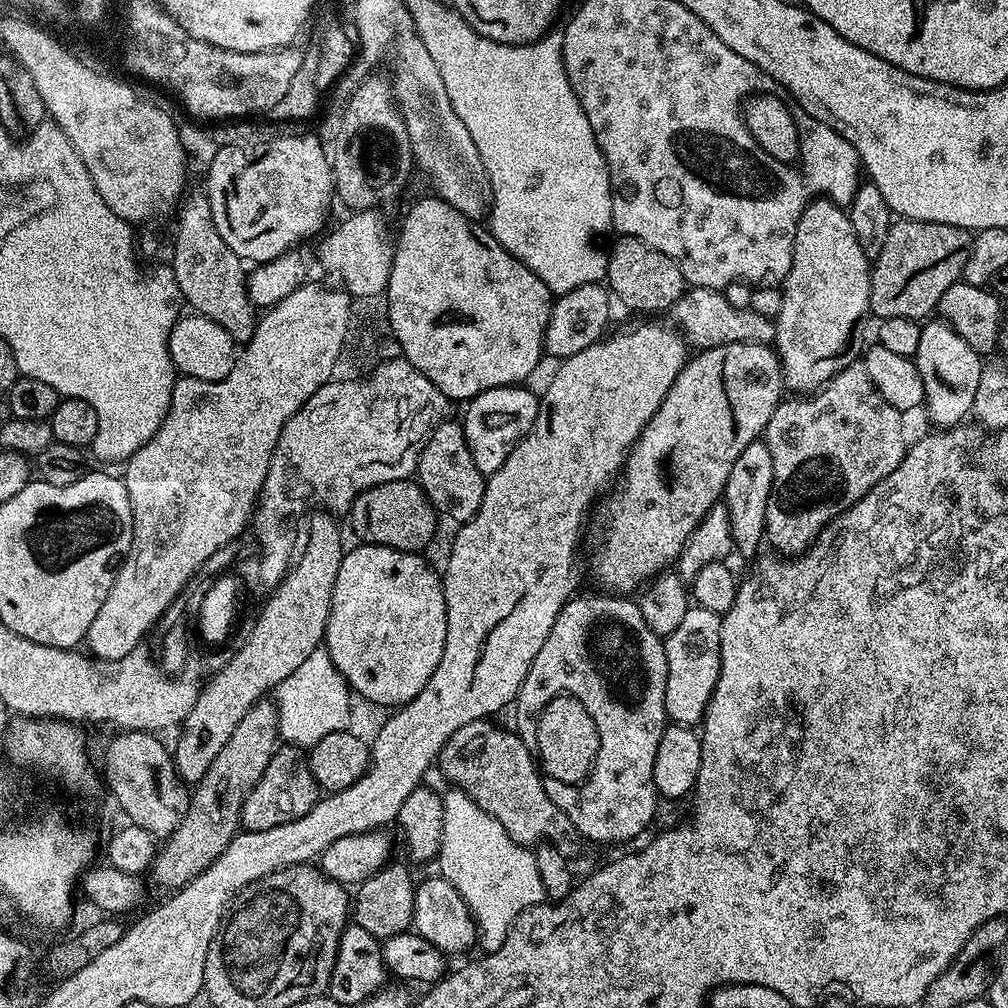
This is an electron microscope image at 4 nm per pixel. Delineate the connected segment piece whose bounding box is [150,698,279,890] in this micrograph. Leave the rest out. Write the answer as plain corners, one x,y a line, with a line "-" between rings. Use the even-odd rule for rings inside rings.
268,698
257,702
241,718
238,726
234,726
234,734
230,734
230,742
226,742
226,746
222,746
222,750
218,754
218,758
214,758
207,776
195,785
188,803
188,813
181,818
180,825
159,845
150,867
150,875
152,874
152,880
158,887
168,888
167,890
183,888
195,876
202,874
202,870
206,870
212,865
218,858
218,854
222,854
224,847
241,827
240,811
245,798
248,797
248,792
256,785
258,778
262,778
266,766
270,766
270,758
278,747
278,726
279,716
276,713
275,703

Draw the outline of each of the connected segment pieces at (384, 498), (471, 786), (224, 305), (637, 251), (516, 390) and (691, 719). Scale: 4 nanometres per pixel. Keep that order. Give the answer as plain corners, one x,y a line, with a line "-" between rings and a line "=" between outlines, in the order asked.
415,479
395,480
363,492
350,509
352,532
357,541
393,548
399,552
423,553
436,536
438,513
=
491,719
475,720
456,730
453,736
447,739
437,758
438,768
440,766
445,778
454,783
452,785
471,797
480,809
486,811
502,825
515,844
530,848
547,842
555,847
565,847
565,842
576,834
568,812
565,809
562,810
548,794
535,756
522,742
519,733
512,730
508,732
494,723
496,722
=
203,190
189,191
177,211
176,234
172,252
175,289
197,315
216,321
238,344
252,339
258,314
249,302
245,263
227,246
214,226
213,211
=
617,235
612,248
607,249
608,274
607,287
617,301
620,300
632,312
665,312
684,297
686,281
682,270
676,265
676,260
662,250
654,250
654,246
646,246
633,236
=
509,386
491,388
467,401
462,419
465,441
468,443
474,464
483,474
491,474
500,469
506,458
514,450
519,440
532,431
536,415
540,409
540,400
528,389
528,386
=
690,606
678,627
664,640
668,677
664,710
673,724
696,726
704,719
720,673
721,613

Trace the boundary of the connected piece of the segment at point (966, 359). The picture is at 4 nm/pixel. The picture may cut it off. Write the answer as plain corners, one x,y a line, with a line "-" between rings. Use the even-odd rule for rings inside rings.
932,318
921,327
914,359
924,387
923,407
928,408
929,418
936,423
933,425
940,430
963,425
964,415
968,416
974,406
982,367
980,353
975,352
949,324

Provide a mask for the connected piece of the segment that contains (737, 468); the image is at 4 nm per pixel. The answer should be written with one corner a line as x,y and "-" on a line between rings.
763,439
755,440
742,454
738,454
738,462
734,462
734,470
730,470
730,478
724,487
722,503
730,514
730,534
737,553
755,557
760,548
760,540
765,539
764,515
770,498
770,490
774,482
774,462
770,458
770,450

